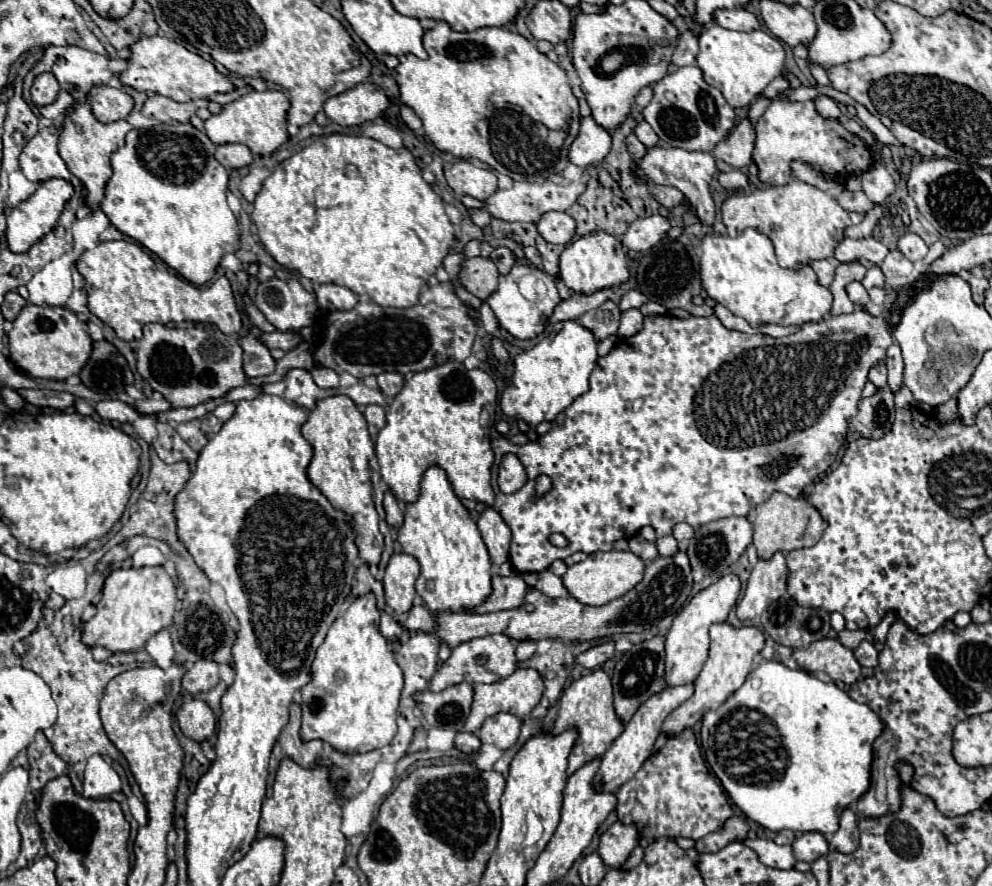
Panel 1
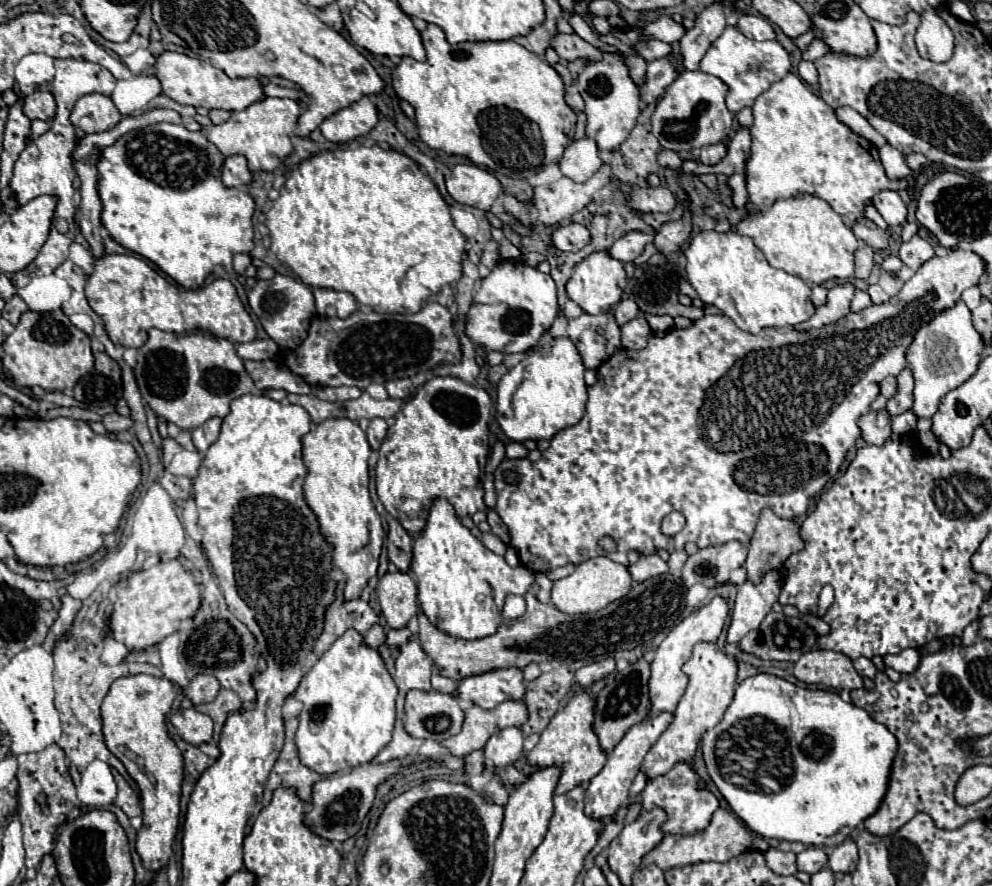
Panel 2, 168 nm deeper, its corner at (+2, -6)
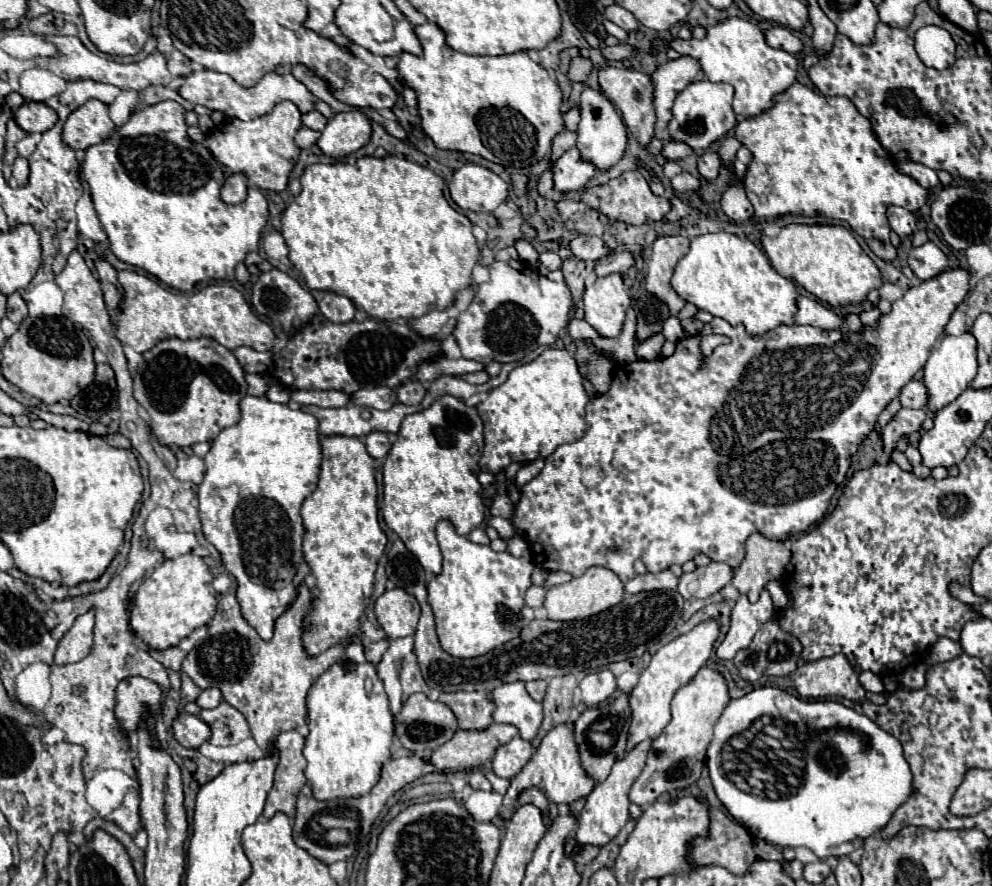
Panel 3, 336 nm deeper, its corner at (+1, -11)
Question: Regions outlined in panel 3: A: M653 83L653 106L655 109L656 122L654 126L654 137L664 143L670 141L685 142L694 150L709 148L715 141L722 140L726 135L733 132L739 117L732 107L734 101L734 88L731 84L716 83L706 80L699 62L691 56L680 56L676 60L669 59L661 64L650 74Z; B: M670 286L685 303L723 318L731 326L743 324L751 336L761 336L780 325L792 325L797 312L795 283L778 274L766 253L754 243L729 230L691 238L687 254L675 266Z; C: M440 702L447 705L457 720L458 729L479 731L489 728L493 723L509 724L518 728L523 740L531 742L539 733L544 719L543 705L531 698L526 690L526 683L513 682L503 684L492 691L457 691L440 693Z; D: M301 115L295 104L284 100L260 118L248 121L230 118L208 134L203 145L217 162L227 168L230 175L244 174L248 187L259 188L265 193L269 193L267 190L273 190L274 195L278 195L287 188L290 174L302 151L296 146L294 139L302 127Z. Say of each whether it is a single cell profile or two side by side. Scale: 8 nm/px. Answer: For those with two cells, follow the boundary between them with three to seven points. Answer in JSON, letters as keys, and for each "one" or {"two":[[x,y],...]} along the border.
{"A":{"two":[[704,79],[689,83],[673,100],[671,118],[667,124],[667,132],[672,140]]},"B":"one","C":{"two":[[490,693],[488,697],[494,704],[494,709],[491,712],[491,718],[494,722]]},"D":"one"}

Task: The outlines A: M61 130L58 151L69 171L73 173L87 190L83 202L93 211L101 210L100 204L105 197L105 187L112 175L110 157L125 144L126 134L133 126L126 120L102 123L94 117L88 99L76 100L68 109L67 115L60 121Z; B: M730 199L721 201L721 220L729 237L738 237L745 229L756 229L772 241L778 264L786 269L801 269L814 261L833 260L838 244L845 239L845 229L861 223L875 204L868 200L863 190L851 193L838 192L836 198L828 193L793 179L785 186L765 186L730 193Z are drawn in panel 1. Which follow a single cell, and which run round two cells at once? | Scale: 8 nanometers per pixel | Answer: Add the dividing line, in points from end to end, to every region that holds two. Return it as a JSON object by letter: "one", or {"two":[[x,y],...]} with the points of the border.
{"A":"one","B":{"two":[[834,198],[845,210],[862,212],[864,214]]}}

